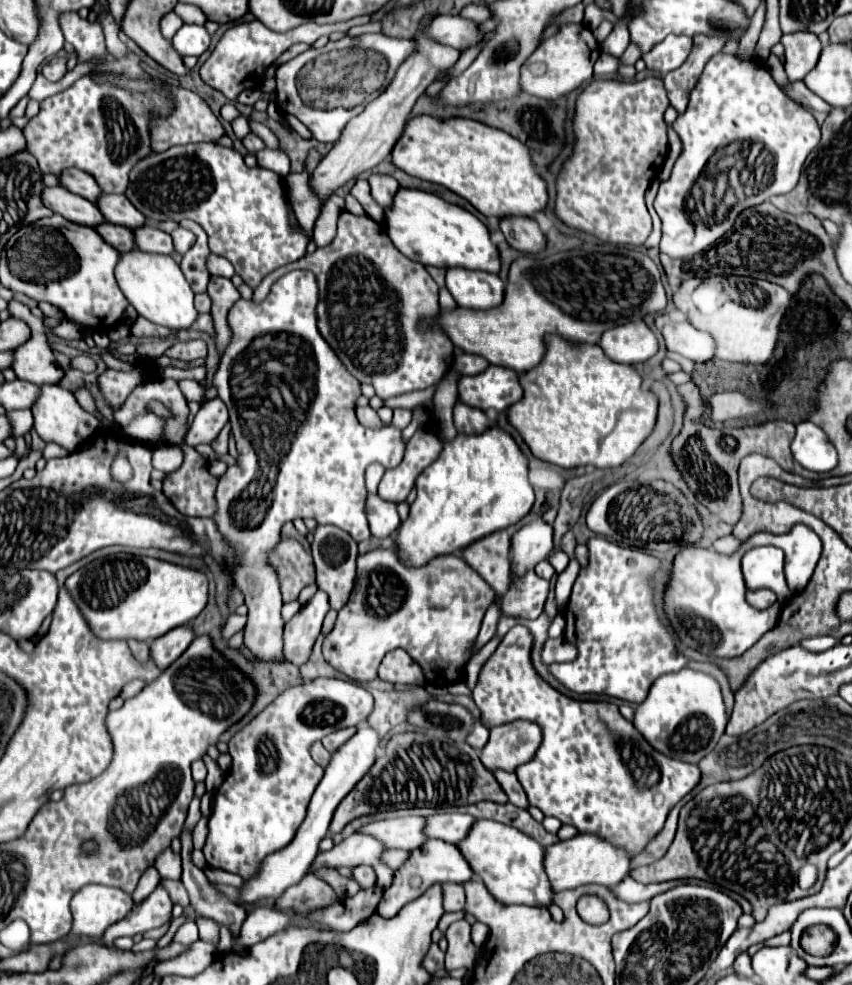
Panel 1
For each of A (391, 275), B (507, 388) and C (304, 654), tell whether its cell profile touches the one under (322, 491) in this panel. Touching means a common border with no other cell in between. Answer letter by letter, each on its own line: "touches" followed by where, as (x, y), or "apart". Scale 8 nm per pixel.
A: touches (316, 317)
B: apart
C: touches (283, 642)

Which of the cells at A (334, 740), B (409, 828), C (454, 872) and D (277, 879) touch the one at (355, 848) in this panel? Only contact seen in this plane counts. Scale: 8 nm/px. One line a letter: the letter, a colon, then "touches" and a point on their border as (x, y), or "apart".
A: apart
B: touches (373, 838)
C: touches (392, 881)
D: touches (312, 862)

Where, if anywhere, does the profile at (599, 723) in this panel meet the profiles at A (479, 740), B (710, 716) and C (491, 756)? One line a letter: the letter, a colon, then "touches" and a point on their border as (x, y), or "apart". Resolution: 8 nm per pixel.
A: touches (483, 724)
B: touches (658, 750)
C: touches (535, 724)

